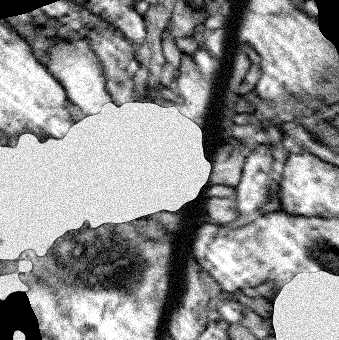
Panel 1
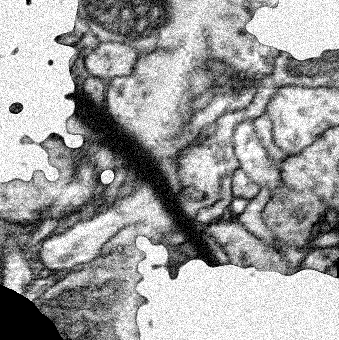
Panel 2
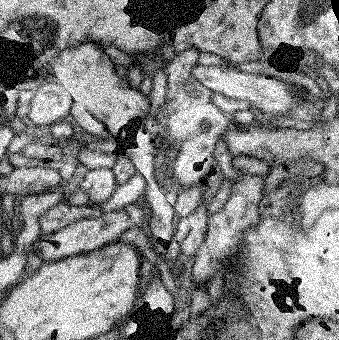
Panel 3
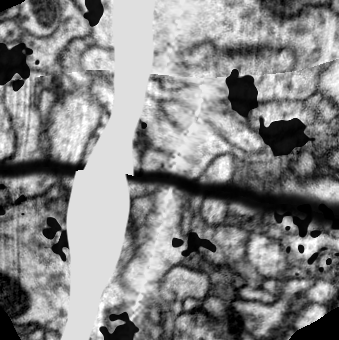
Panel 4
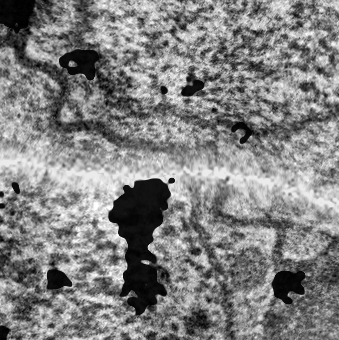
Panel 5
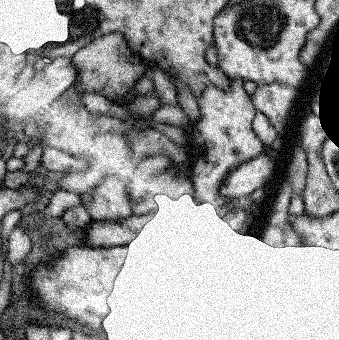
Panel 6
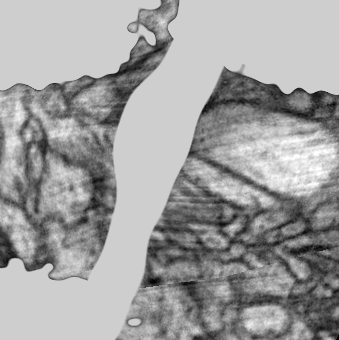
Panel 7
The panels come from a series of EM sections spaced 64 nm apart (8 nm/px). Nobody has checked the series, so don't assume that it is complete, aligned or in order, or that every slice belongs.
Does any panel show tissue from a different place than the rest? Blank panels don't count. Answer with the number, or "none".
5

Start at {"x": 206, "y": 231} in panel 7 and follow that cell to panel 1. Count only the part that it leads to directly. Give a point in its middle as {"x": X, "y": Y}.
{"x": 192, "y": 83}

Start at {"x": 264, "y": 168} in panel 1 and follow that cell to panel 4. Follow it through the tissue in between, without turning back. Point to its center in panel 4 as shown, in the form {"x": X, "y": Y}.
{"x": 73, "y": 123}

